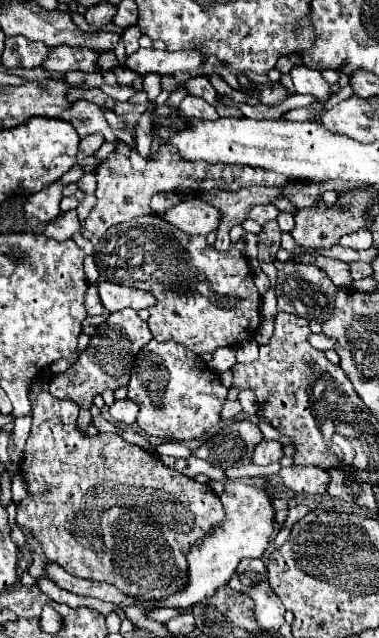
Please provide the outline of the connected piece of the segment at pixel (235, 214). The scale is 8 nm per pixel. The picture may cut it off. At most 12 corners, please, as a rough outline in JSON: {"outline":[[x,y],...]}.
{"outline":[[248,186],[236,194],[203,192],[224,212],[214,246],[232,246],[230,228],[242,224],[256,204],[284,198],[278,188]]}

